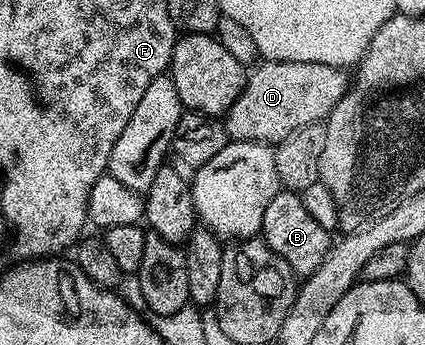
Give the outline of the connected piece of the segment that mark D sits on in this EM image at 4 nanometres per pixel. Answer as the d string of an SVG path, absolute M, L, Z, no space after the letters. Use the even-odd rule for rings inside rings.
M266 60L253 71L247 75L242 93L224 117L226 135L231 141L256 140L277 146L296 130L325 121L336 102L346 96L348 87L348 76L343 69L316 62Z

